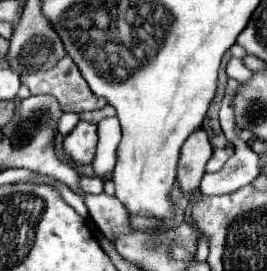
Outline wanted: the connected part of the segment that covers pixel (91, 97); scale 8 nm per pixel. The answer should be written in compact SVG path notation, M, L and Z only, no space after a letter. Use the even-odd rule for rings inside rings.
M69 56L59 60L55 68L47 72L35 72L21 76L21 84L25 84L31 94L51 94L59 100L63 112L83 112L83 110L99 110L107 102L97 98L83 80L79 68L73 64Z

